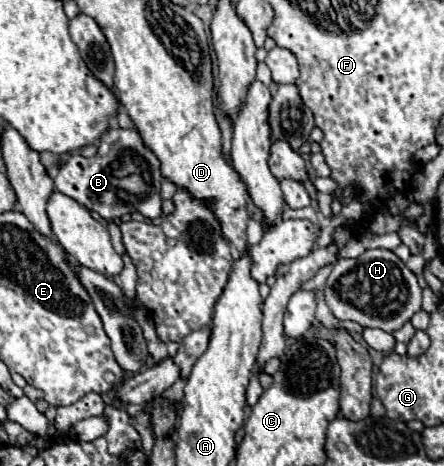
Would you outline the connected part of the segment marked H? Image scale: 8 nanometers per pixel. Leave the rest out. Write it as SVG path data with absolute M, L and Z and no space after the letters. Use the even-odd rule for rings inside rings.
M381 248L365 250L359 258L353 260L337 260L325 284L325 298L335 318L353 320L363 328L379 328L389 334L403 328L421 310L421 288L417 284L415 274L391 250L381 250Z

